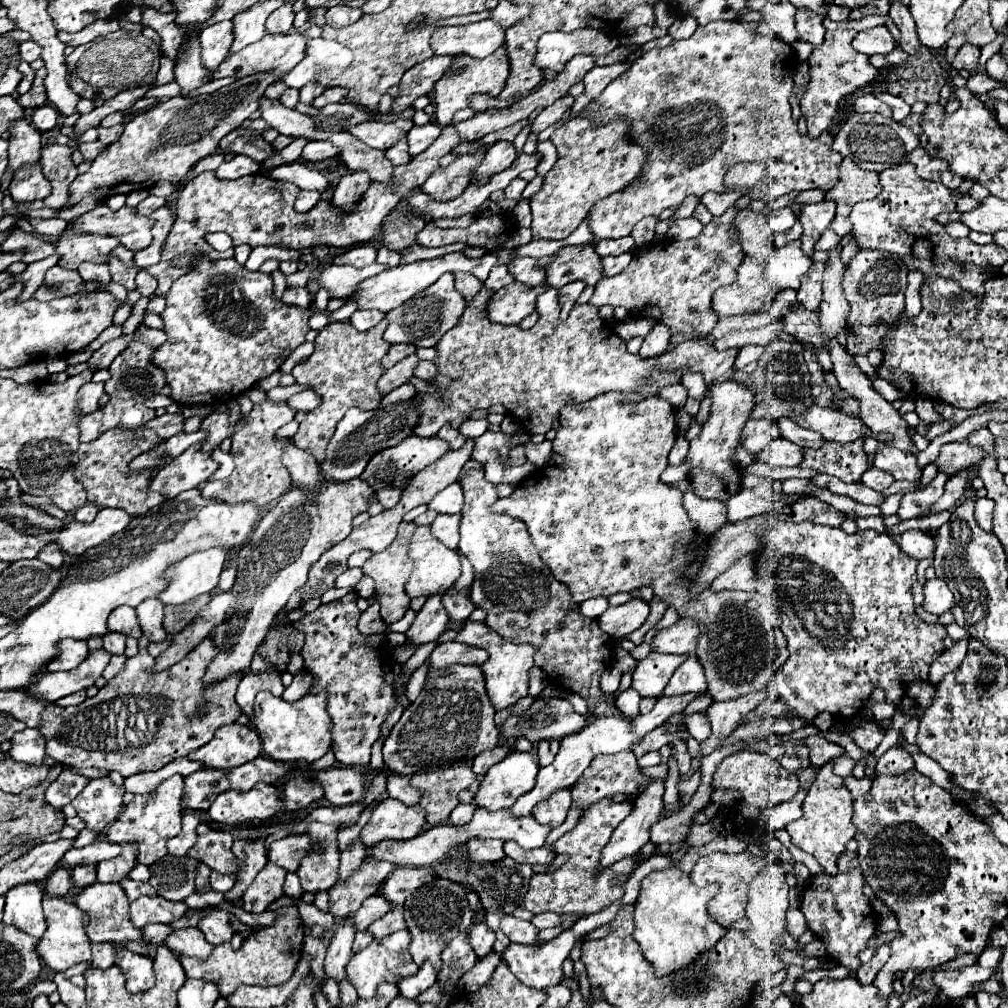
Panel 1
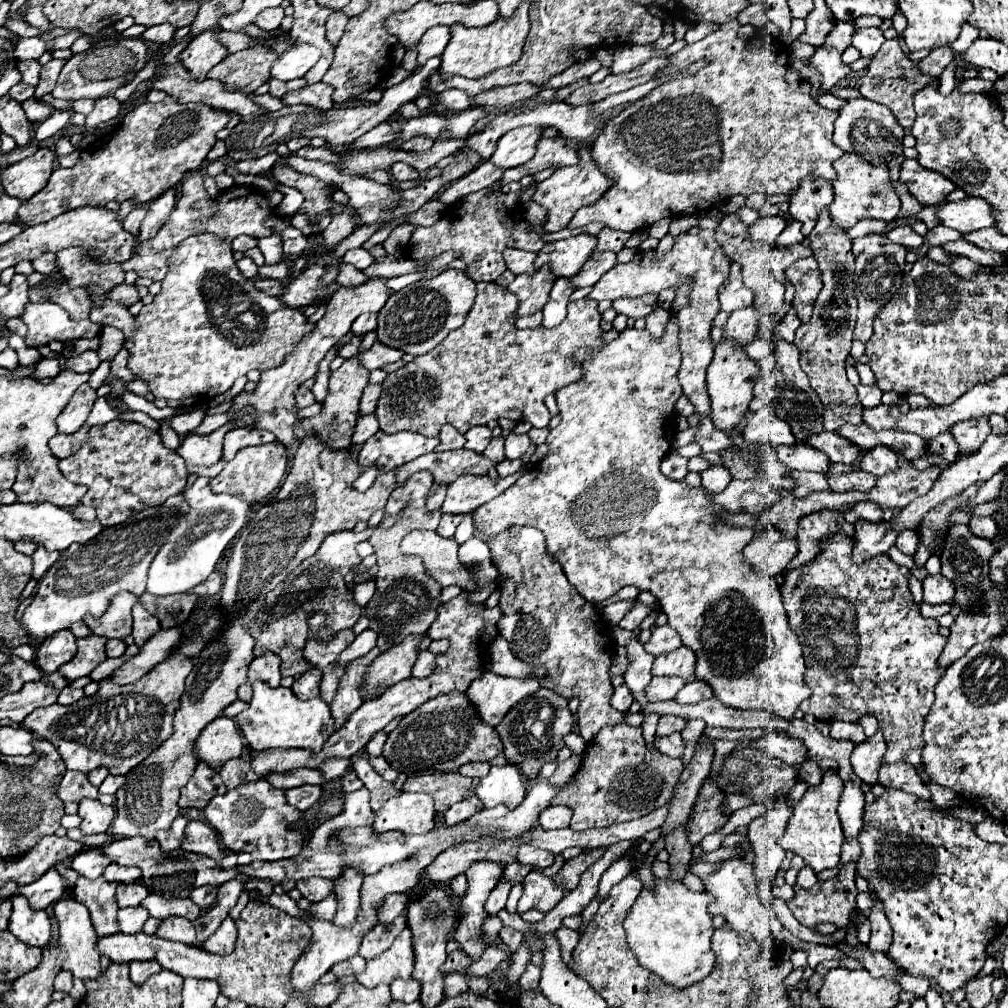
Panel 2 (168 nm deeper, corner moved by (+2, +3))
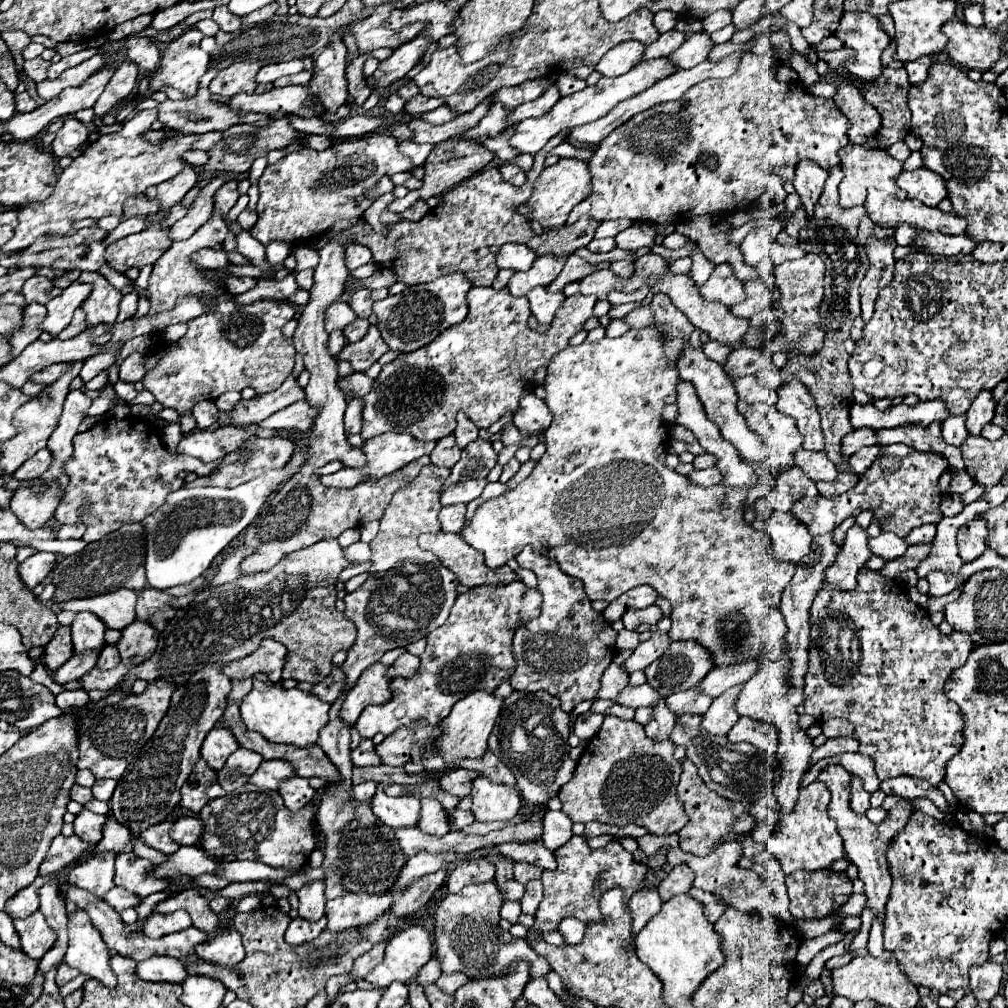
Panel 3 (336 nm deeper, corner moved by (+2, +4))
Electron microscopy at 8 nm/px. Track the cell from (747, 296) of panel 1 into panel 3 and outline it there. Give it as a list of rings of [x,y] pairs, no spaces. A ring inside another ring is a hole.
[[[729,263],[715,265],[711,277],[699,287],[699,291],[707,301],[719,301],[725,307],[733,307],[745,299],[743,283],[733,275]]]

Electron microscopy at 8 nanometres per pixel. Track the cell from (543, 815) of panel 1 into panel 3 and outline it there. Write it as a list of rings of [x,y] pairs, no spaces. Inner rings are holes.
[[[547,811],[543,817],[545,829],[543,829],[543,843],[549,851],[557,851],[561,845],[565,845],[573,833],[571,833],[571,819],[563,811]]]

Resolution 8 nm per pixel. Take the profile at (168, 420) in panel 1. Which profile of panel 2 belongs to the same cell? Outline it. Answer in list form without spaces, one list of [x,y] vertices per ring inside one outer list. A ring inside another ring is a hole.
[[[195,408],[193,412],[177,414],[177,416],[169,418],[169,420],[161,420],[161,424],[171,426],[179,436],[185,436],[185,434],[189,434],[191,430],[195,430],[197,424],[201,424],[203,416],[205,416],[205,408]]]

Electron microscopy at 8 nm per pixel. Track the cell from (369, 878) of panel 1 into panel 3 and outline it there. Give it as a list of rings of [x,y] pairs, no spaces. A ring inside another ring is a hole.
[[[295,917],[291,923],[289,923],[289,929],[285,931],[285,941],[291,943],[291,945],[301,945],[305,941],[313,941],[323,929],[327,927],[327,919],[319,919],[317,923],[309,923],[301,917]]]

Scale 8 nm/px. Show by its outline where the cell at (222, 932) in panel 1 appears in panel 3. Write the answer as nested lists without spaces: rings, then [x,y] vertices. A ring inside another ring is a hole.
[[[225,929],[219,937],[209,943],[201,943],[195,947],[195,953],[219,967],[237,967],[241,959],[245,959],[245,947],[241,943],[241,935],[235,929]]]

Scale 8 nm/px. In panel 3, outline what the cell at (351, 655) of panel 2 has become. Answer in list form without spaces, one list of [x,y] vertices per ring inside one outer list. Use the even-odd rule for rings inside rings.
[[[331,669],[331,673],[327,675],[325,681],[317,683],[313,687],[313,693],[327,703],[333,703],[337,699],[337,695],[341,695],[341,687],[345,687],[345,673],[341,669]]]

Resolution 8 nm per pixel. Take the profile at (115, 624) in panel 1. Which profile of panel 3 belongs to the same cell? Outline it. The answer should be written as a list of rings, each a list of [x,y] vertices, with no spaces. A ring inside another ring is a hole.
[[[117,589],[113,593],[105,593],[105,595],[97,595],[97,597],[71,599],[65,603],[57,603],[55,607],[75,611],[75,613],[91,611],[105,623],[105,627],[121,631],[129,623],[135,621],[135,601],[137,601],[137,591]]]

